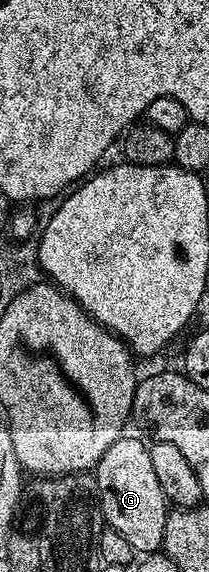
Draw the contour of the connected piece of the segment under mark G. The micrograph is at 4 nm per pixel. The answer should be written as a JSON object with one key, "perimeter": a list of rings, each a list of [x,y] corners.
{"perimeter":[[[122,437],[113,441],[94,467],[95,483],[99,486],[99,507],[103,510],[106,526],[121,533],[137,553],[155,553],[162,548],[163,530],[169,504],[157,481],[149,446],[139,439]]]}

